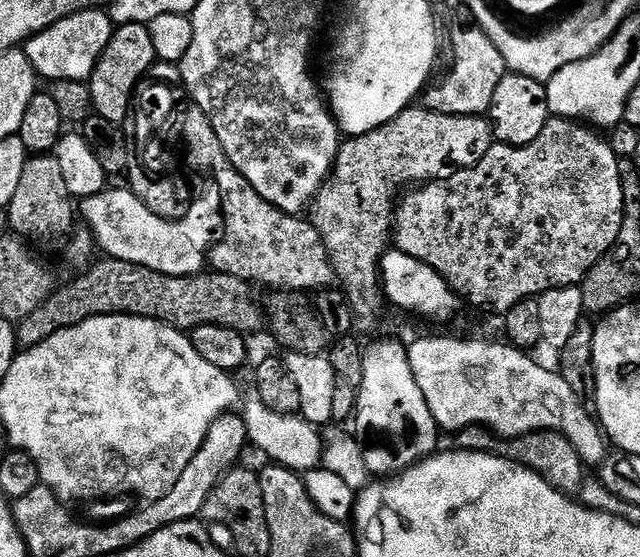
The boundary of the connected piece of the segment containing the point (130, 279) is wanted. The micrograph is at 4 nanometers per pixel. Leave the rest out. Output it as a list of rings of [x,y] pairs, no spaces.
[[[104,257],[93,262],[91,266],[81,270],[77,275],[80,276],[70,280],[65,287],[57,286],[52,296],[41,307],[34,309],[30,317],[19,320],[16,327],[16,341],[21,348],[27,349],[34,345],[42,345],[46,337],[54,337],[54,333],[62,329],[70,329],[90,317],[99,315],[137,315],[143,319],[157,319],[159,323],[168,323],[177,329],[218,324],[232,327],[245,335],[251,335],[266,321],[263,306],[261,302],[259,305],[257,297],[252,293],[251,284],[242,278],[223,274],[221,271],[211,270],[209,273],[199,275],[167,275],[158,273],[154,269],[146,269],[142,265],[134,265],[130,261]]]

